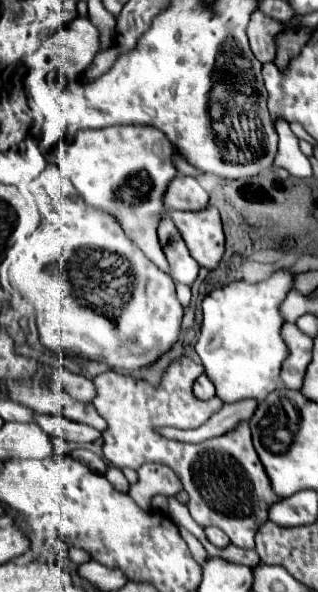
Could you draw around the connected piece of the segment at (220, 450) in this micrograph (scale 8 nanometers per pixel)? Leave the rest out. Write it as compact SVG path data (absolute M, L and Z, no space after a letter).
M187 356L169 366L157 388L131 374L123 376L111 370L99 374L93 380L97 390L93 406L109 422L109 428L103 432L103 458L117 468L133 470L147 462L169 466L189 494L187 508L197 524L203 528L217 526L231 538L231 544L253 548L257 528L267 520L271 504L281 500L281 496L275 496L271 484L267 484L267 472L263 472L263 464L259 464L259 456L251 444L249 422L239 422L235 432L231 430L201 444L173 442L155 434L155 428L163 426L199 428L223 406L217 396L211 400L199 400L193 396L193 384L201 374L203 366L195 364Z

